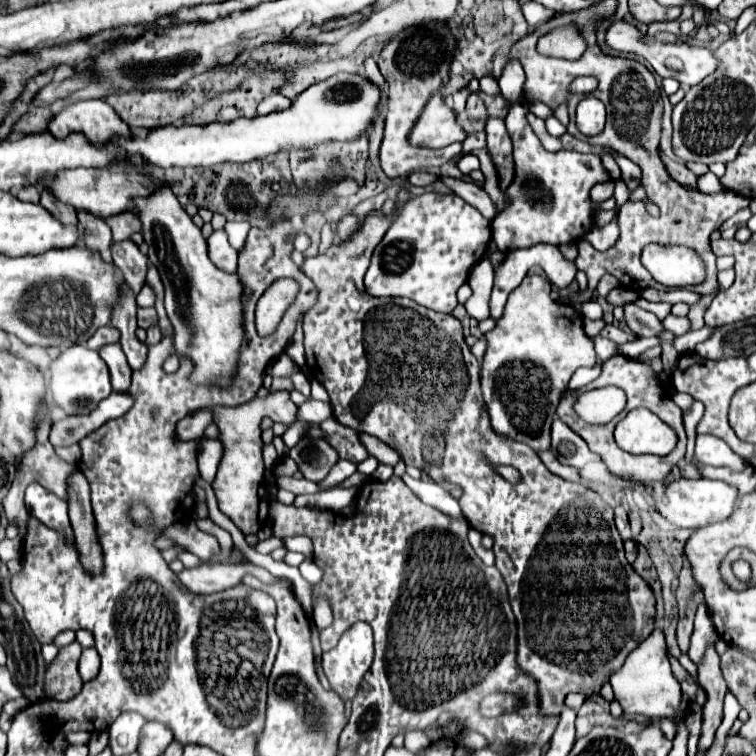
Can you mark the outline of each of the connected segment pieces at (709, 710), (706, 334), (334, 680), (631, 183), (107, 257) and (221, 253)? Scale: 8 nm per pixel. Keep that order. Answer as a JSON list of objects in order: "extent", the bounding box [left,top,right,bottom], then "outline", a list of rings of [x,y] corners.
[{"extent":[699,701,723,753],"outline":[[[707,701],[705,707],[703,707],[703,733],[701,733],[701,739],[699,739],[699,751],[701,753],[703,753],[703,749],[711,747],[715,731],[721,725],[721,719],[723,719],[721,701],[719,701],[719,705],[717,705],[717,701],[715,701],[715,705],[711,701]]]},{"extent":[673,325,715,355],"outline":[[[707,325],[703,329],[699,329],[699,331],[689,331],[689,333],[681,335],[681,337],[675,337],[673,339],[673,347],[677,349],[679,355],[693,353],[695,351],[695,345],[707,341],[713,335],[713,331],[715,331],[715,327],[707,327]]]},{"extent":[323,623,373,701],"outline":[[[355,623],[351,629],[347,629],[347,633],[343,633],[335,649],[323,653],[325,677],[329,679],[331,689],[343,701],[351,701],[357,695],[365,673],[371,669],[371,663],[373,663],[373,631],[367,623]]]},{"extent":[613,155,641,189],"outline":[[[613,155],[613,157],[615,157],[615,161],[617,161],[619,169],[621,169],[621,177],[623,177],[623,181],[627,183],[627,187],[629,187],[629,189],[635,189],[635,187],[639,185],[639,177],[641,177],[639,167],[637,167],[635,163],[627,161],[623,155]]]},{"extent":[77,209,111,261],"outline":[[[77,209],[77,219],[79,225],[83,225],[83,229],[87,229],[87,233],[91,233],[91,237],[85,241],[87,247],[95,249],[97,253],[101,253],[103,261],[111,261],[111,227],[101,219],[95,217],[93,213],[85,211],[85,209]]]},{"extent":[207,229,237,273],"outline":[[[223,229],[213,231],[213,235],[207,239],[207,245],[209,245],[209,257],[219,269],[223,269],[225,273],[237,271],[237,253],[229,245],[227,233]]]}]

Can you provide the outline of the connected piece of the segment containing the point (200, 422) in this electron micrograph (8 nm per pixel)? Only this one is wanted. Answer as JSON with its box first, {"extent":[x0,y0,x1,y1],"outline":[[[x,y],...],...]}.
{"extent":[175,409,211,441],"outline":[[[199,409],[177,423],[175,437],[177,441],[197,441],[199,437],[203,437],[203,429],[209,423],[211,423],[211,413],[207,413],[205,409]]]}

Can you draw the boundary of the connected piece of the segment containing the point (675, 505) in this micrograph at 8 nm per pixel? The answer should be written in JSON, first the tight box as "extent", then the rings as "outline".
{"extent":[651,477,739,529],"outline":[[[707,477],[671,481],[663,489],[651,493],[651,499],[655,503],[657,513],[661,513],[667,521],[675,523],[677,527],[685,527],[685,529],[699,529],[699,527],[727,521],[735,511],[737,497],[739,497],[737,487],[723,483],[723,481],[707,479]]]}

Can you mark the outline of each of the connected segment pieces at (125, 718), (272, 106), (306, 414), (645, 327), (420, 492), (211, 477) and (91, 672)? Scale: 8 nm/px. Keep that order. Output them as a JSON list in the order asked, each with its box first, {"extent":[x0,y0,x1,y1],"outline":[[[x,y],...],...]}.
[{"extent":[109,711,147,755],"outline":[[[133,711],[121,713],[109,727],[109,747],[113,755],[129,755],[137,751],[139,735],[145,723],[147,723],[145,717],[141,717],[139,713]]]},{"extent":[257,95,291,115],"outline":[[[269,95],[269,97],[265,97],[261,103],[259,103],[259,107],[257,107],[257,113],[259,115],[267,115],[267,113],[271,113],[271,111],[279,111],[279,109],[287,109],[287,105],[291,105],[291,101],[287,99],[287,97],[283,97],[283,95]]]},{"extent":[299,401,331,423],"outline":[[[307,401],[299,407],[299,419],[307,423],[323,423],[329,415],[331,415],[329,405],[321,401]]]},{"extent":[623,303,665,337],"outline":[[[629,303],[623,309],[625,309],[625,321],[627,321],[629,329],[635,335],[639,335],[639,337],[655,337],[655,335],[665,331],[661,327],[661,321],[653,313],[647,313],[647,311],[639,309],[635,303]]]},{"extent":[403,473,463,519],"outline":[[[407,473],[403,475],[403,481],[405,481],[405,485],[407,485],[423,503],[439,509],[441,513],[445,513],[445,515],[449,515],[449,517],[453,517],[453,519],[463,519],[459,501],[453,499],[451,493],[449,493],[445,487],[441,487],[441,485],[437,485],[437,483],[433,483],[433,481],[413,479],[413,477],[409,477]]]},{"extent":[197,439,223,483],"outline":[[[203,439],[199,445],[199,453],[197,453],[197,463],[199,463],[199,473],[207,483],[215,481],[217,475],[217,465],[221,461],[223,455],[223,447],[217,439]]]},{"extent":[79,649,99,683],"outline":[[[85,649],[81,659],[79,659],[79,675],[83,679],[83,683],[95,679],[99,673],[99,653],[97,649]]]}]

